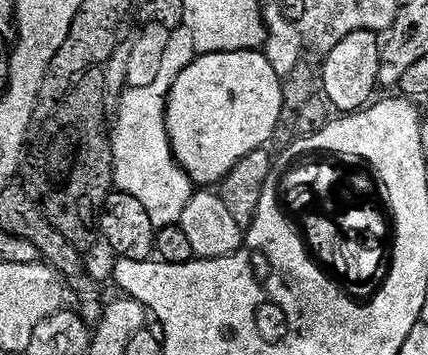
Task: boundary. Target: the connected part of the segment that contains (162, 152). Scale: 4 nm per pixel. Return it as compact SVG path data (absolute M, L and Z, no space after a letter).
M187 28L171 30L161 72L153 83L145 87L128 88L117 101L119 114L113 117L111 154L115 160L114 188L139 200L156 230L179 224L181 215L185 215L185 207L189 207L193 192L191 176L180 167L171 149L171 140L167 134L167 96L171 94L177 75L192 65L196 56L193 35L189 35Z

